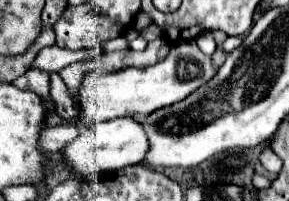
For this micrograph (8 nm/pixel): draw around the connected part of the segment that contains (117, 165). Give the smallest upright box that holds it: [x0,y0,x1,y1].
[60,119,148,179]

